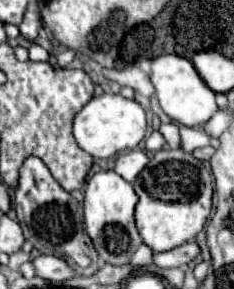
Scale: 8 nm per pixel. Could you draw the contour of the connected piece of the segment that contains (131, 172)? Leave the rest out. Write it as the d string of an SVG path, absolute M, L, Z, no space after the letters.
M135 148L135 150L119 154L119 158L115 162L115 172L119 176L123 176L127 182L133 182L137 178L137 174L147 166L147 162L149 162L149 158L147 158L145 150Z

